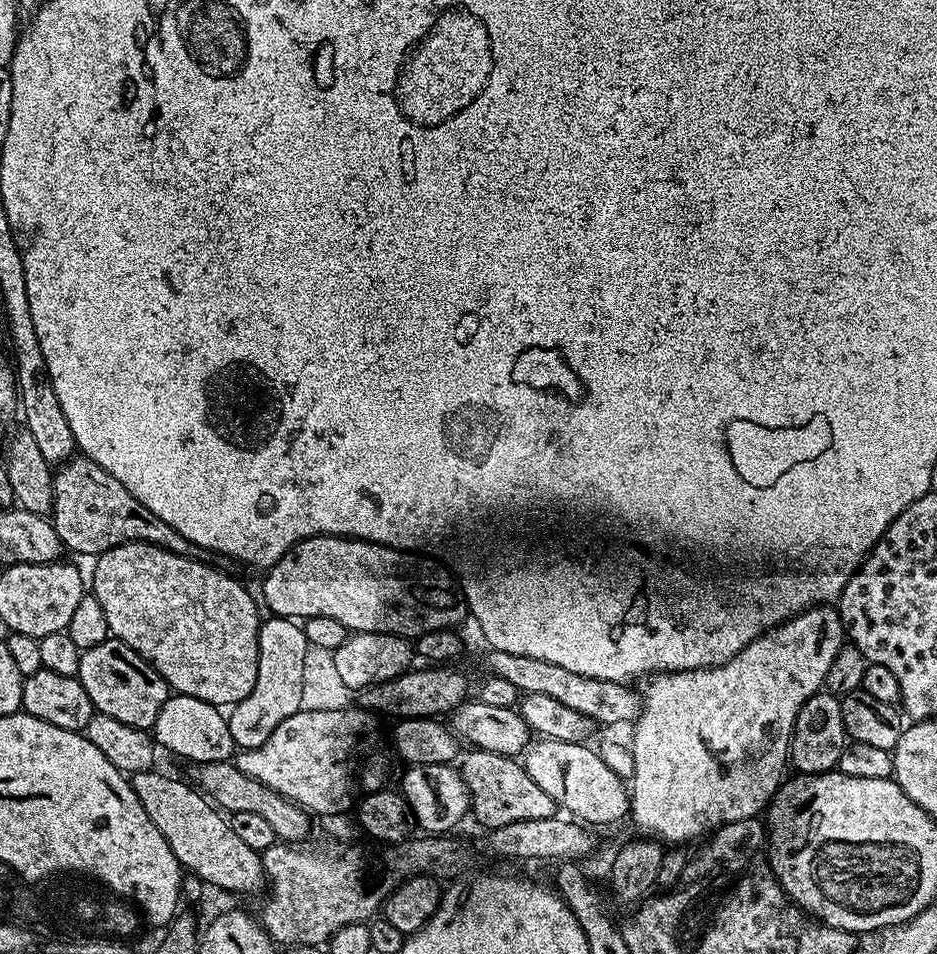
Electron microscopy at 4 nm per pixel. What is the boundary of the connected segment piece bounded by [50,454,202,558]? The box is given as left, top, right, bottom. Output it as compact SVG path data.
M77 454L55 469L52 485L54 498L50 519L61 545L80 556L95 558L114 546L130 542L146 542L174 554L199 557L202 550L194 542L182 538L174 526L169 526L151 510L146 510L114 474L106 474L98 462Z

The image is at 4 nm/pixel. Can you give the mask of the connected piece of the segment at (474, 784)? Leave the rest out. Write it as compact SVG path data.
M468 750L463 753L458 767L472 799L471 815L476 815L485 824L485 829L557 815L558 805L554 798L550 798L550 794L546 794L546 790L542 790L542 786L538 786L530 774L526 774L519 759L493 752Z

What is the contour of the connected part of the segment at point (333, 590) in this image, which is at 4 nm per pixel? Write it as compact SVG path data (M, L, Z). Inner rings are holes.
M311 536L300 540L282 558L273 562L272 567L263 573L264 585L258 588L259 595L264 596L266 605L269 606L271 615L291 618L307 618L309 616L325 616L334 618L334 622L342 622L342 626L352 632L389 632L395 636L415 638L426 634L430 630L442 630L443 628L455 629L456 623L466 616L464 594L460 591L457 581L451 575L447 576L432 560L427 560L427 555L417 554L412 550L403 548L388 548L384 544L375 544L369 540L355 540L353 536Z

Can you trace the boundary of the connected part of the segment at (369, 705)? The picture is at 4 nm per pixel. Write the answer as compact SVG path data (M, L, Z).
M420 666L415 670L403 672L400 676L395 676L392 680L387 680L381 684L372 684L368 688L359 689L358 701L359 707L364 710L371 710L373 713L385 712L386 715L392 716L391 718L407 718L409 716L423 716L425 718L436 718L444 712L450 714L456 709L459 704L465 703L470 696L470 688L468 692L468 680L460 672L455 672L452 666Z

